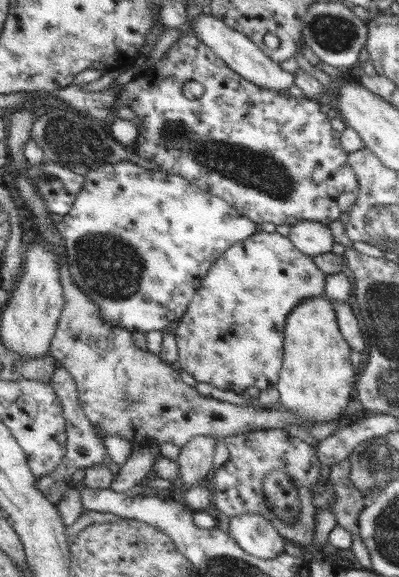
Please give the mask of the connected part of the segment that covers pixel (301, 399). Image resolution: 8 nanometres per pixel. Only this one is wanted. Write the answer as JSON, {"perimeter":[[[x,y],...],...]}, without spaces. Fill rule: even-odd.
{"perimeter":[[[324,297],[301,299],[291,308],[284,320],[282,345],[282,365],[274,384],[280,403],[307,424],[339,420],[341,412],[347,406],[356,378],[355,368],[349,361],[350,349],[339,332],[332,304]]]}

